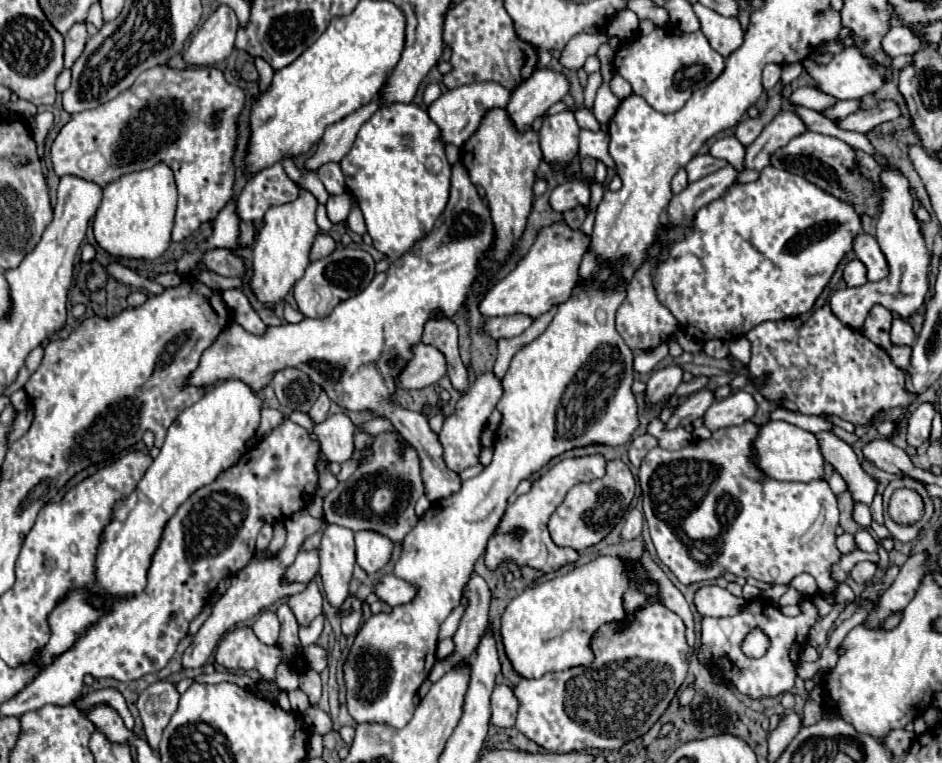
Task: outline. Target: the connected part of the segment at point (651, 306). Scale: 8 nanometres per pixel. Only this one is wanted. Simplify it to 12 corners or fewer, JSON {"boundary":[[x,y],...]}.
{"boundary":[[652,262],[638,268],[616,312],[632,350],[656,348],[678,330],[652,290]]}

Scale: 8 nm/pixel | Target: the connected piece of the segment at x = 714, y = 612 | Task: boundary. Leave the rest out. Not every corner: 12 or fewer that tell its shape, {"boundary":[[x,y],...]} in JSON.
{"boundary":[[706,584],[694,594],[702,616],[738,614],[744,598]]}

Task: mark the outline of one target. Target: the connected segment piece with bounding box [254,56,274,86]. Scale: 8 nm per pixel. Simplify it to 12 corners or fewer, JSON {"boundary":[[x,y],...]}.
{"boundary":[[260,56],[254,58],[260,72],[260,86],[268,86],[272,66]]}

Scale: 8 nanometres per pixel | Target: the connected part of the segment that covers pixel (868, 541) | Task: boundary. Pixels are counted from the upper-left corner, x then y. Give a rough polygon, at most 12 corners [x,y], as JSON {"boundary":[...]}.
{"boundary":[[870,532],[854,534],[856,544],[864,552],[876,552],[878,544]]}

